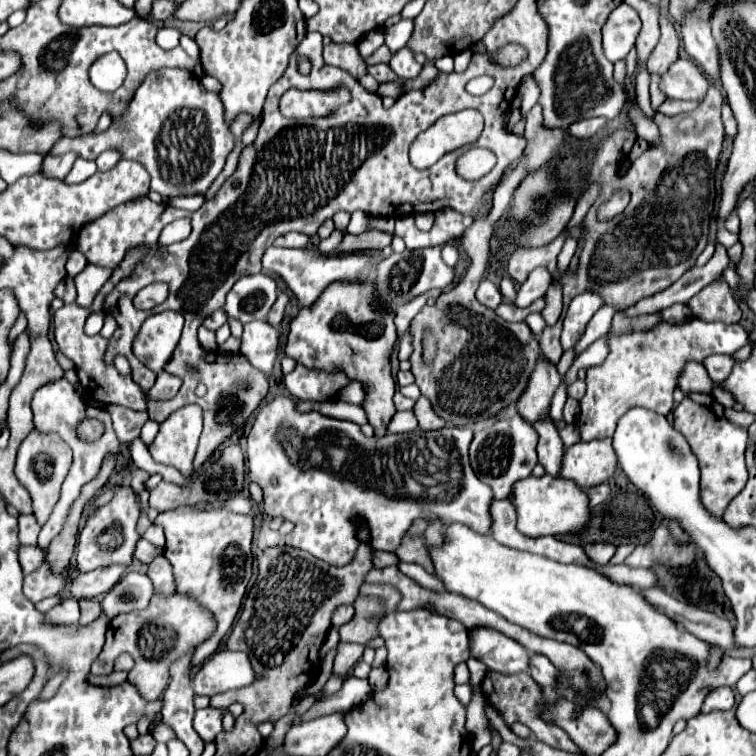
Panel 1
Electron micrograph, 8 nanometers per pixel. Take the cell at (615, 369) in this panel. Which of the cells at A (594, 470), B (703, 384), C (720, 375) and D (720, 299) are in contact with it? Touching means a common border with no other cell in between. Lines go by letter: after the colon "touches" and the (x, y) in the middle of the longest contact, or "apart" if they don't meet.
A: touches (596, 438)
B: touches (684, 369)
C: touches (717, 354)
D: touches (714, 320)

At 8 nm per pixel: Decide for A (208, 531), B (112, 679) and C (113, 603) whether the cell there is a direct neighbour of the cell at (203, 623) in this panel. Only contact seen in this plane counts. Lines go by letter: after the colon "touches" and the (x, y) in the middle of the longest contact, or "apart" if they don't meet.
A: touches (207, 609)
B: touches (101, 674)
C: touches (135, 609)

